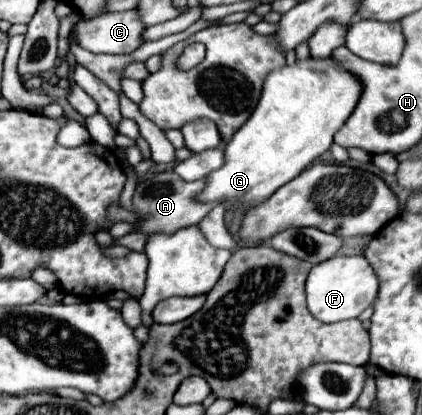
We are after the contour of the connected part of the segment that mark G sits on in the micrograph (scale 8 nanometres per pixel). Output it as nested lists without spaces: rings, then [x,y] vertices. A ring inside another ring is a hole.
[[[308,56],[304,60],[296,60],[292,66],[286,64],[286,66],[282,66],[282,70],[278,68],[278,70],[270,72],[264,80],[264,90],[262,90],[260,102],[254,108],[252,116],[224,148],[224,156],[226,156],[224,166],[214,170],[208,176],[208,186],[200,192],[198,198],[204,202],[222,200],[228,206],[238,202],[244,208],[266,200],[282,184],[286,184],[294,176],[298,176],[304,168],[308,168],[316,158],[320,158],[332,146],[334,134],[354,112],[354,108],[360,100],[360,94],[362,94],[362,82],[352,72],[342,70],[342,66],[334,58]]]

